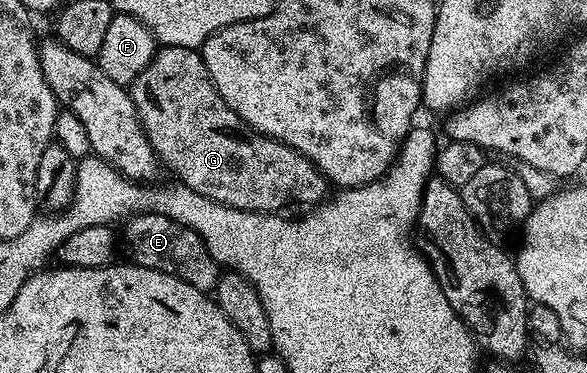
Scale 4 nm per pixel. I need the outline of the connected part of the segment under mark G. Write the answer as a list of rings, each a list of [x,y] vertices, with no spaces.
[[[180,46],[159,47],[152,62],[128,85],[136,114],[140,118],[146,137],[159,161],[171,172],[173,179],[185,188],[196,190],[209,200],[232,206],[241,212],[273,212],[286,210],[289,204],[317,206],[327,199],[328,181],[304,154],[292,150],[270,136],[259,136],[226,105],[216,90],[212,78],[202,61],[201,51]]]

